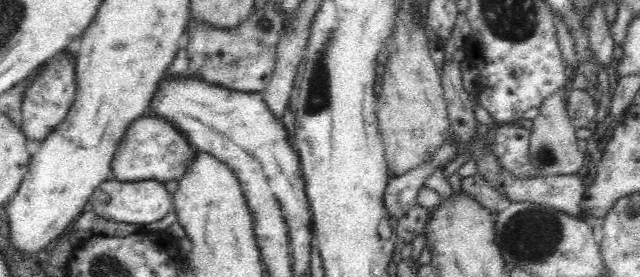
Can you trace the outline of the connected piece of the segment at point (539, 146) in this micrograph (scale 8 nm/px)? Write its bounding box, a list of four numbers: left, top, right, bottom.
[529,88,585,176]

